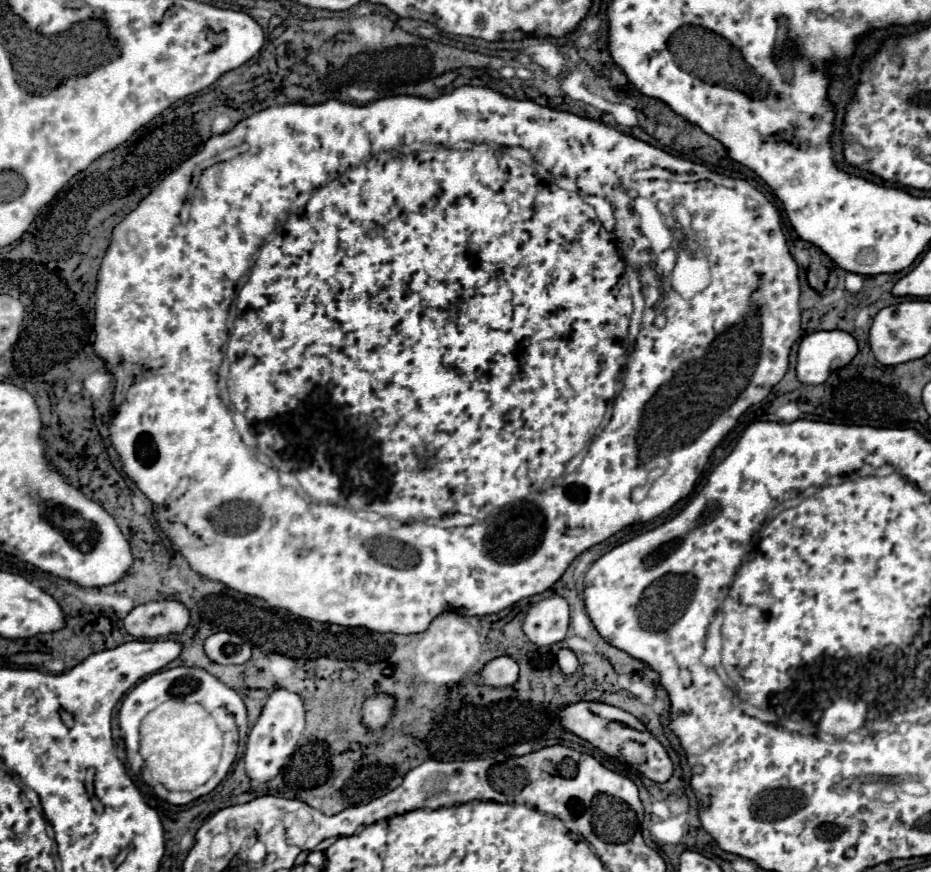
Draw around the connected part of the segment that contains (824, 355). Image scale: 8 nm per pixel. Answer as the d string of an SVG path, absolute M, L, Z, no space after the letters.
M844 330L808 334L798 348L796 374L804 384L822 384L830 372L844 368L858 354L858 340Z

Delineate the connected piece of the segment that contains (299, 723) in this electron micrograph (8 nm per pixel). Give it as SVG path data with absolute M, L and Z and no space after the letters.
M276 688L274 692L270 692L254 728L248 734L246 752L244 752L244 766L248 776L258 782L264 782L276 776L280 768L286 764L286 758L296 750L302 730L304 730L302 698L296 692L290 692L284 688Z

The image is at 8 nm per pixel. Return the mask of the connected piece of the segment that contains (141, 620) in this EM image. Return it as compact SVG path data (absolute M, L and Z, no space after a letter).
M156 600L140 604L124 618L124 628L128 634L150 640L182 634L188 624L190 612L178 600Z

